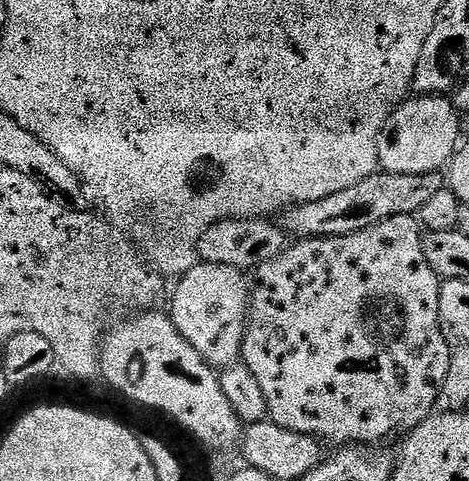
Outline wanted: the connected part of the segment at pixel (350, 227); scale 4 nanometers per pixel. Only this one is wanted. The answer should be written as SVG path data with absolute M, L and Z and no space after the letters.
M385 171L373 173L368 175L368 179L360 179L360 183L352 183L352 187L344 187L344 191L336 191L336 195L282 210L282 232L294 239L343 237L376 227L376 223L384 223L393 217L417 215L420 207L426 206L436 196L436 191L444 187L442 176L441 172L424 175L396 175Z

